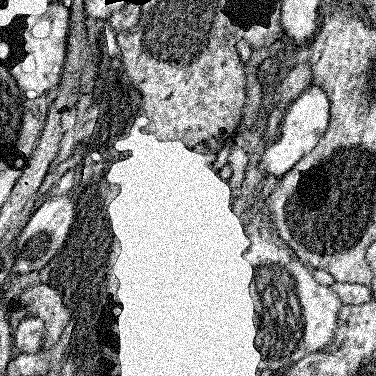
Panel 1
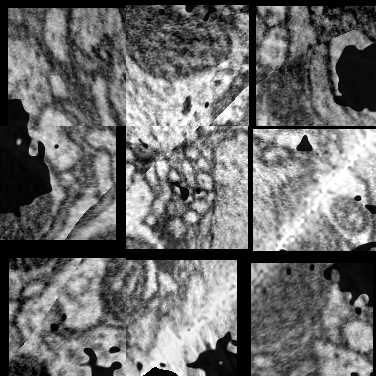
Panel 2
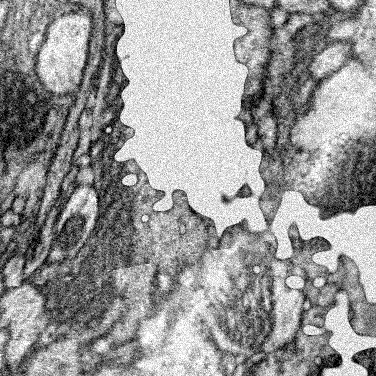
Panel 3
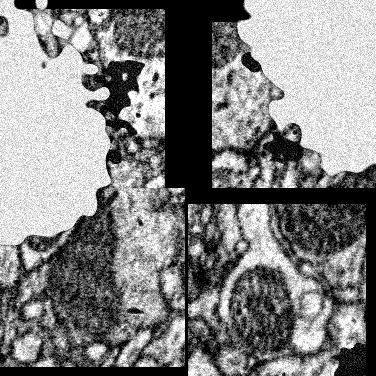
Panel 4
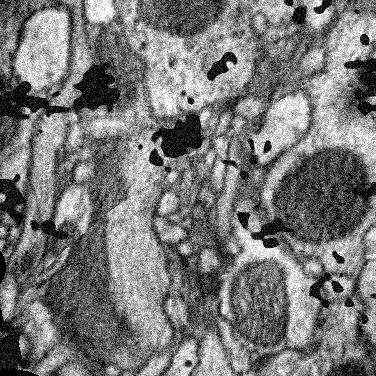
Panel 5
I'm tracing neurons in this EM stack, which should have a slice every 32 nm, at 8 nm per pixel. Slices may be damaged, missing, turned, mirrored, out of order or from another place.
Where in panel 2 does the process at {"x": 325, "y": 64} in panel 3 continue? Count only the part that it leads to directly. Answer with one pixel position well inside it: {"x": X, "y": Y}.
{"x": 58, "y": 82}

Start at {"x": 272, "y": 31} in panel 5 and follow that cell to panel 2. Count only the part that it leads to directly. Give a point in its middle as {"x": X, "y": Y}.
{"x": 86, "y": 63}

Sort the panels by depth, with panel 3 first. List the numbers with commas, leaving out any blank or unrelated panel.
3, 1, 5, 2, 4

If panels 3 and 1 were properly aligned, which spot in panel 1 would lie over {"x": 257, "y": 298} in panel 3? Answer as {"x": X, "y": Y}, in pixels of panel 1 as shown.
{"x": 284, "y": 308}

